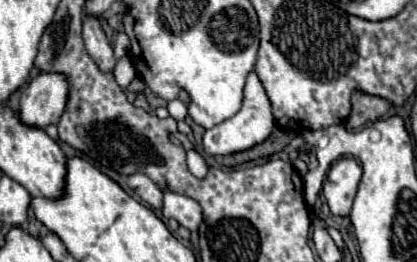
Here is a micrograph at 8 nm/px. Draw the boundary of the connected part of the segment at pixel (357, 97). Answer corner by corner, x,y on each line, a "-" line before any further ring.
351,93
351,115
345,121
345,127
363,127
369,121
377,121
385,117
385,113
391,109
389,101
383,101
383,97
371,97
369,93

